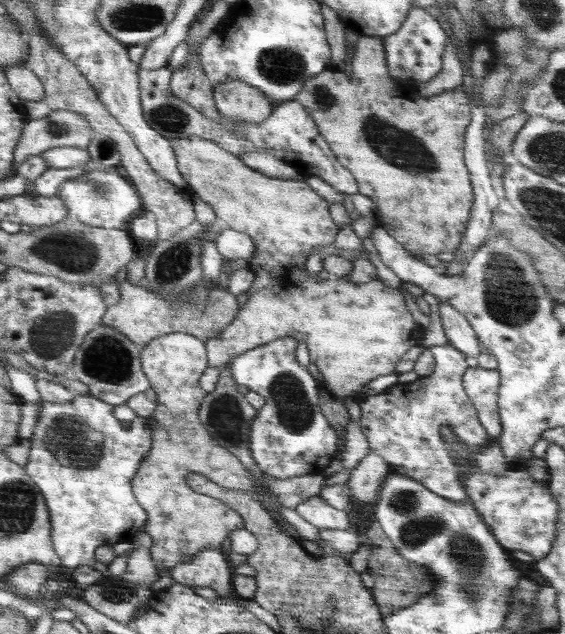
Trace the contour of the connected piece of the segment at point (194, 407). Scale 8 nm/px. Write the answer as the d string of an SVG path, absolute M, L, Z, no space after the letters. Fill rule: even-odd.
M187 332L168 333L145 344L140 355L143 374L157 396L157 409L151 415L155 435L154 442L151 443L151 457L143 461L143 473L135 477L135 493L139 493L139 501L147 505L149 519L144 531L151 536L149 550L158 573L163 575L166 567L173 569L179 563L191 561L204 547L226 544L228 533L245 525L242 514L235 512L231 506L191 489L188 478L194 473L203 474L235 493L247 494L262 505L283 533L301 542L301 533L282 517L277 503L281 507L295 510L305 501L320 496L326 480L324 474L285 479L264 474L262 479L258 479L232 453L210 437L198 416L203 401L209 395L199 385L199 380L209 365L205 341ZM257 486L269 490L275 502L267 502L257 496L257 491L254 491Z

